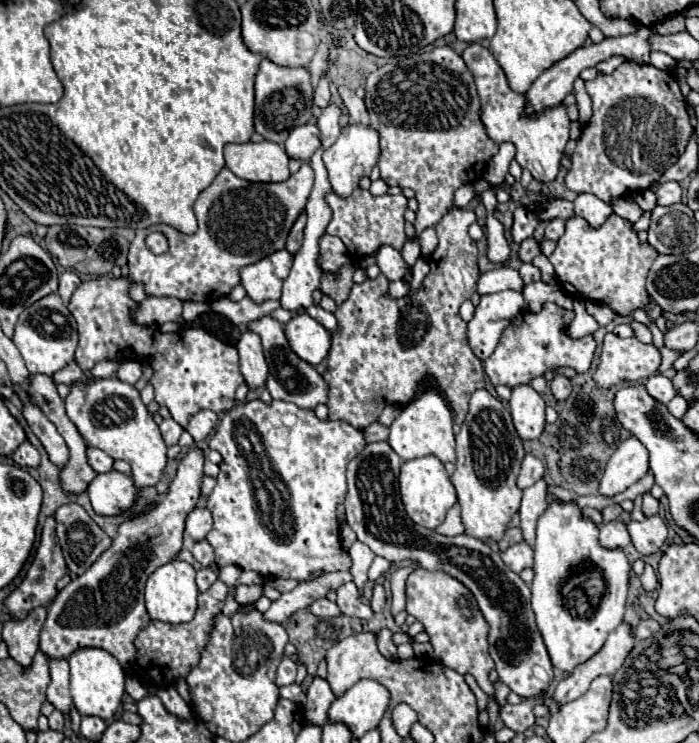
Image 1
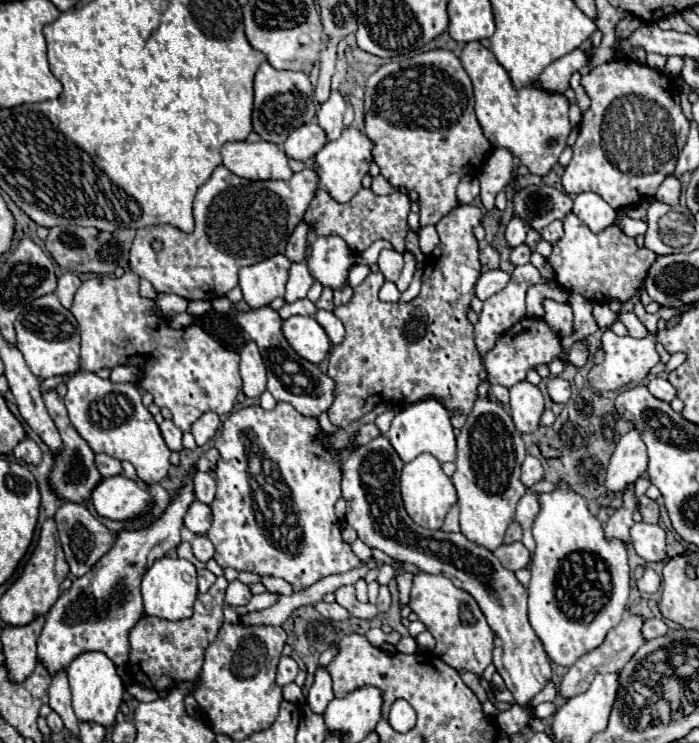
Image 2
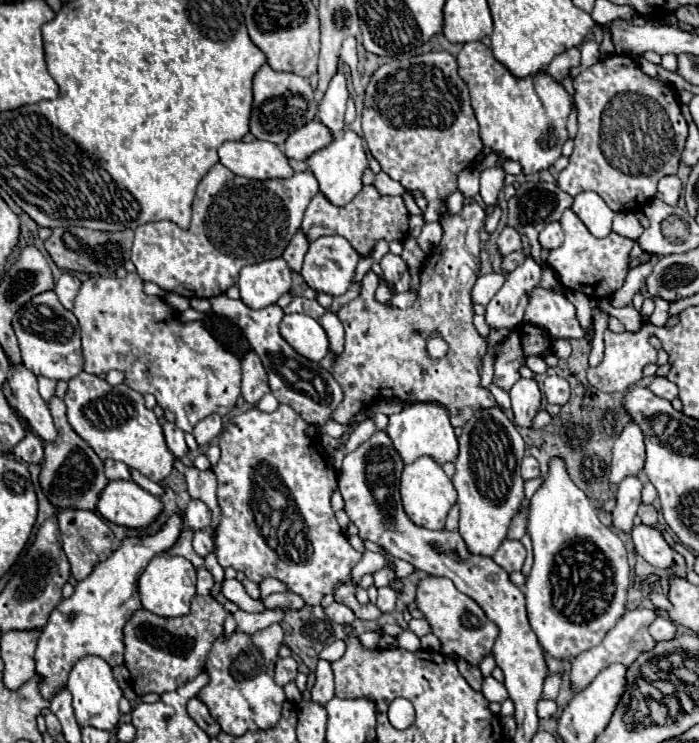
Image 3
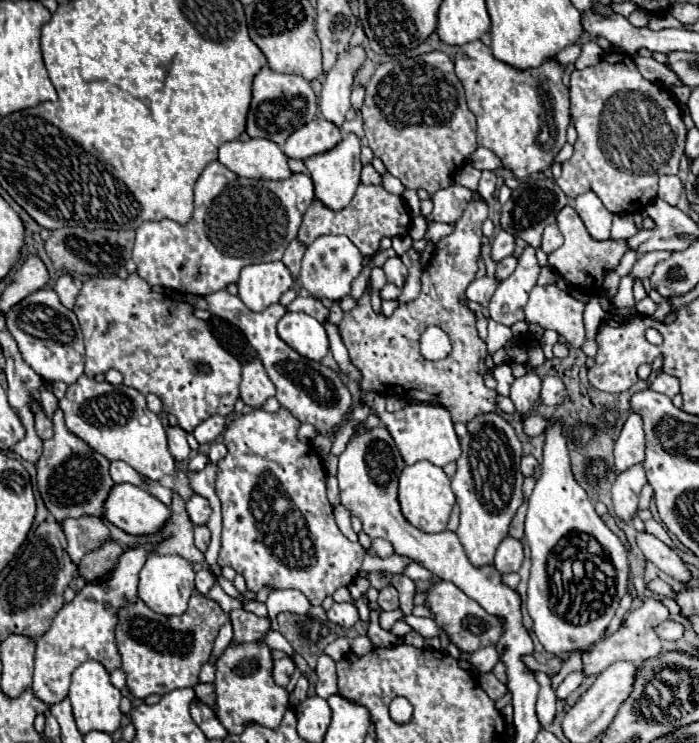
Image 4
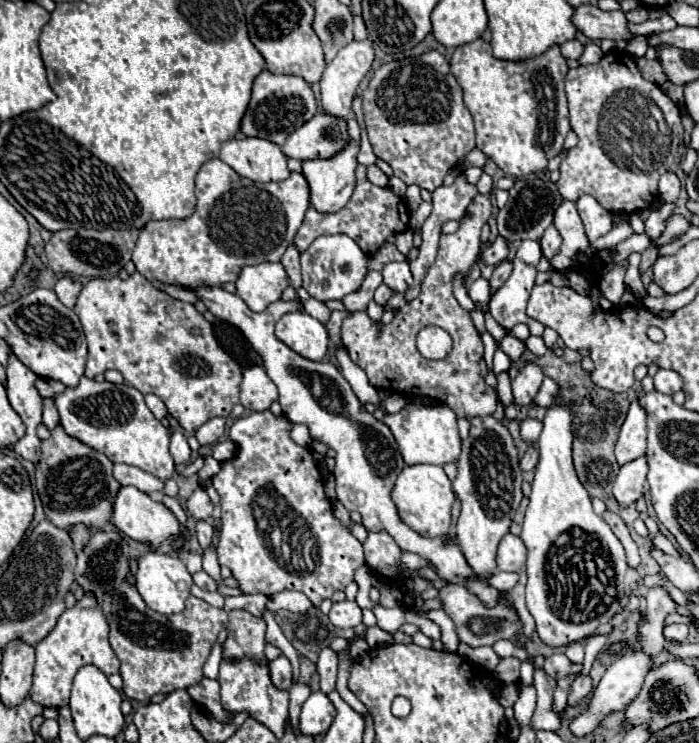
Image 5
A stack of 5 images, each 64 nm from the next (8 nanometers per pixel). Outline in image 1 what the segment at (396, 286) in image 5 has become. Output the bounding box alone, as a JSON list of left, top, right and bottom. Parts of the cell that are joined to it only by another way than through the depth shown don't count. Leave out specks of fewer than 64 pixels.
[376,246,406,280]

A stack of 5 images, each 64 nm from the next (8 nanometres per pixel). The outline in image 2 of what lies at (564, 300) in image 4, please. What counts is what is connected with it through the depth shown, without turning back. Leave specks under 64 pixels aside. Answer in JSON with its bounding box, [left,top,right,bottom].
[544,300,572,336]

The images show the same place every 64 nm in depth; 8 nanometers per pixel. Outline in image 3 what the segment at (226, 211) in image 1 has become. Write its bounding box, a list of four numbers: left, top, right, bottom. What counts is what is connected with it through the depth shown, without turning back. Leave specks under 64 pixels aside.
[132,164,318,298]

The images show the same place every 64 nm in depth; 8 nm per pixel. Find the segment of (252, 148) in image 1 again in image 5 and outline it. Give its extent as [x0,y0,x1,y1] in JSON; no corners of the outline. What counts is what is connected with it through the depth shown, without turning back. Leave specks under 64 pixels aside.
[220,138,290,182]

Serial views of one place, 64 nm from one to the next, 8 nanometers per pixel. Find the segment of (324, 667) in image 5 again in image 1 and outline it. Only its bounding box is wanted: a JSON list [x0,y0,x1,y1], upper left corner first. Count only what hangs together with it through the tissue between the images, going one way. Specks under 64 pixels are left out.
[306,678,336,724]

